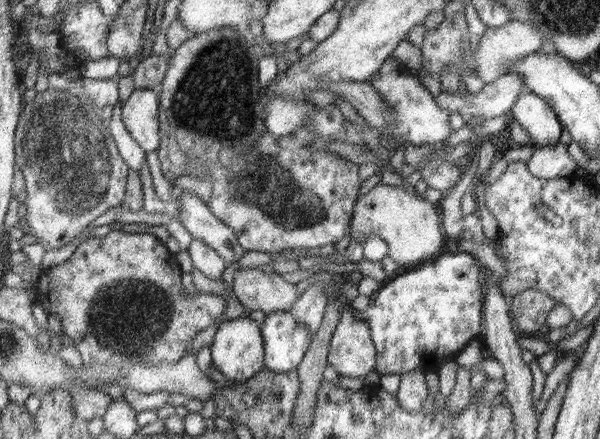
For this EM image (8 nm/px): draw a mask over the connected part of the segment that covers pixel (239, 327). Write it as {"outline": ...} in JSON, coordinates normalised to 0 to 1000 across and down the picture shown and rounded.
{"outline":[[[400,720],[375,729],[357,749],[355,781],[345,795],[353,813],[353,831],[365,841],[373,863],[410,877],[442,838],[442,768],[437,763],[435,738],[415,722]]]}

